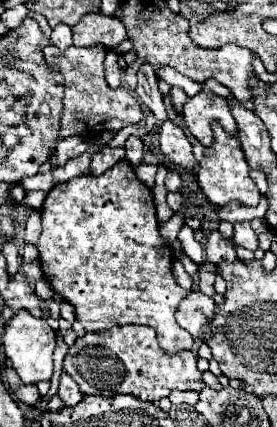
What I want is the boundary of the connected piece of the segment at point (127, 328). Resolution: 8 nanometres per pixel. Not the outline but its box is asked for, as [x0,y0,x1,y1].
[64,325,196,403]

